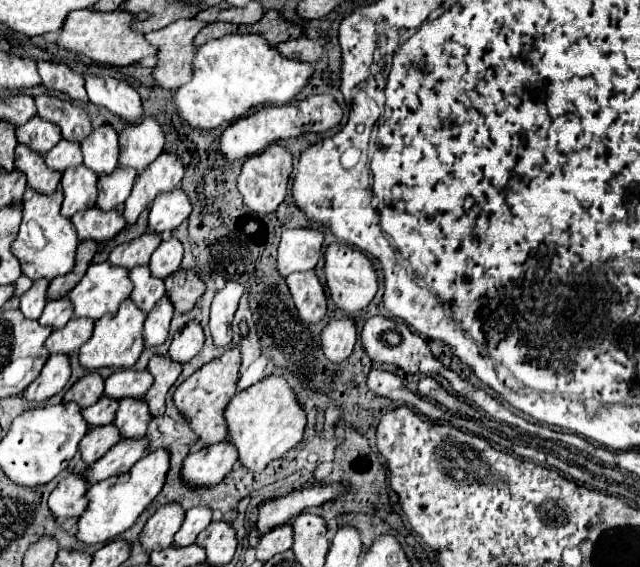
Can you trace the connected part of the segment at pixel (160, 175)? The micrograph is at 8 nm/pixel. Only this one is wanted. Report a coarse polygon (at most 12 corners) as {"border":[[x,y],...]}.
{"border":[[163,152],[125,200],[127,226],[159,192],[181,182],[183,162]]}

